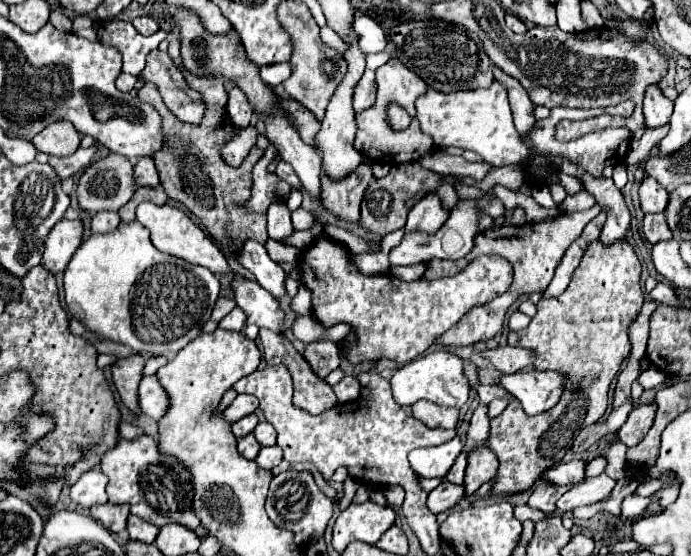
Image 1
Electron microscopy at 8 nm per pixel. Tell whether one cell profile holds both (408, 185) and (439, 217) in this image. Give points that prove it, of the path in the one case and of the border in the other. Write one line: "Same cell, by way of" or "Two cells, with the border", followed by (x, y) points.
Two cells, with the border (404, 228), (409, 211), (425, 195), (436, 193)

